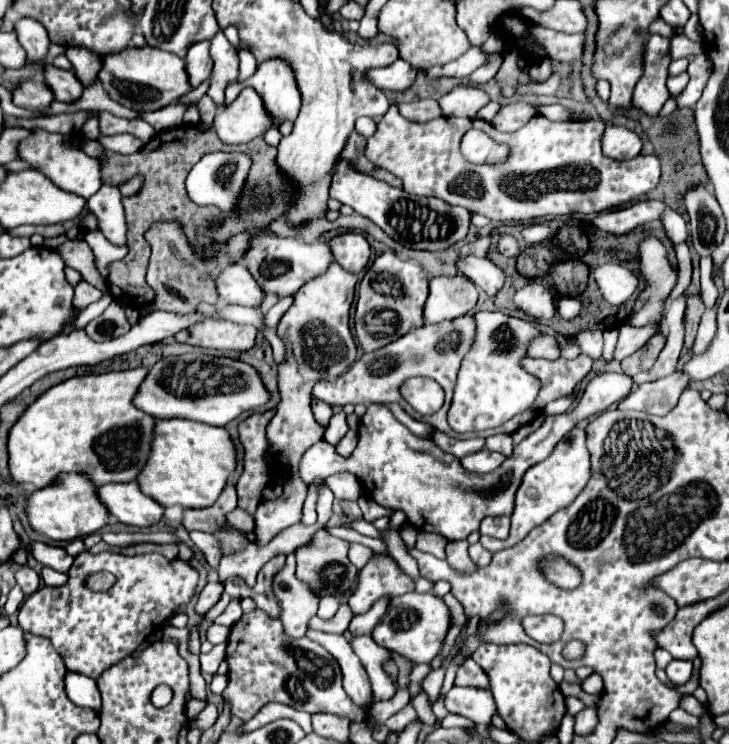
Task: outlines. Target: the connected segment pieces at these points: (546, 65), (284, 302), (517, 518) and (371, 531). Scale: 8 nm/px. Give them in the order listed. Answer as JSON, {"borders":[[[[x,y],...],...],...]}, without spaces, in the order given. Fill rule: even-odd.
{"borders":[[[[550,59],[536,61],[536,63],[532,65],[532,69],[530,69],[530,77],[532,77],[534,81],[538,81],[538,83],[546,81],[550,75],[552,75],[552,61],[550,61]]],[[[292,296],[280,298],[277,304],[275,304],[269,310],[269,313],[266,314],[266,317],[264,318],[264,323],[266,323],[268,327],[276,327],[283,314],[291,306],[292,302],[293,302]]],[[[576,427],[568,437],[564,437],[556,445],[556,449],[552,451],[552,455],[548,459],[540,461],[538,465],[534,465],[526,471],[522,485],[516,491],[516,507],[512,513],[512,527],[510,527],[508,539],[504,539],[504,541],[480,539],[480,543],[484,543],[490,553],[514,547],[528,535],[528,531],[542,525],[558,509],[570,505],[578,497],[578,493],[584,489],[588,479],[590,479],[590,453],[586,449],[586,433],[584,433],[584,429]]],[[[356,519],[356,521],[352,521],[352,529],[354,529],[356,533],[360,533],[360,535],[374,537],[374,539],[382,539],[382,533],[380,533],[372,523],[368,523],[368,521],[364,521],[364,519]]]]}

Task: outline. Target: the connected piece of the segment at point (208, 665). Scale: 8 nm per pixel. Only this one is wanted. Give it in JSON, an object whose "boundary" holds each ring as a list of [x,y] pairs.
{"boundary":[[[220,643],[220,645],[214,645],[214,649],[210,653],[200,655],[200,665],[202,665],[204,673],[214,675],[218,671],[218,665],[224,659],[224,649],[226,649],[226,643]]]}

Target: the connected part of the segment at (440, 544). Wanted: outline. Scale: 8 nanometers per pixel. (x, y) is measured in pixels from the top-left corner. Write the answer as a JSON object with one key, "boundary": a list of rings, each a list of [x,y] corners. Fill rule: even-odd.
{"boundary":[[[420,531],[418,533],[418,543],[416,547],[420,551],[426,551],[426,553],[432,553],[434,557],[439,559],[445,559],[445,547],[448,543],[448,540],[438,533],[426,533],[426,531]]]}

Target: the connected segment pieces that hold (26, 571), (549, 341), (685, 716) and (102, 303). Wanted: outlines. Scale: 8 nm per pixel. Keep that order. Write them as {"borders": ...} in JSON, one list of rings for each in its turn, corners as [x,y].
{"borders":[[[[24,565],[16,571],[16,581],[22,587],[22,591],[26,593],[26,597],[30,597],[39,588],[40,575],[32,567]]],[[[542,335],[534,343],[530,343],[528,355],[534,359],[556,359],[560,357],[558,341],[552,335]]],[[[677,708],[669,715],[669,720],[673,723],[685,728],[698,728],[699,718],[695,717],[681,708]]],[[[104,295],[100,301],[88,305],[88,307],[76,317],[76,321],[74,321],[76,327],[78,327],[78,329],[84,329],[84,327],[86,327],[92,319],[96,319],[96,317],[98,317],[110,303],[112,303],[112,297],[110,297],[110,295]]]]}

